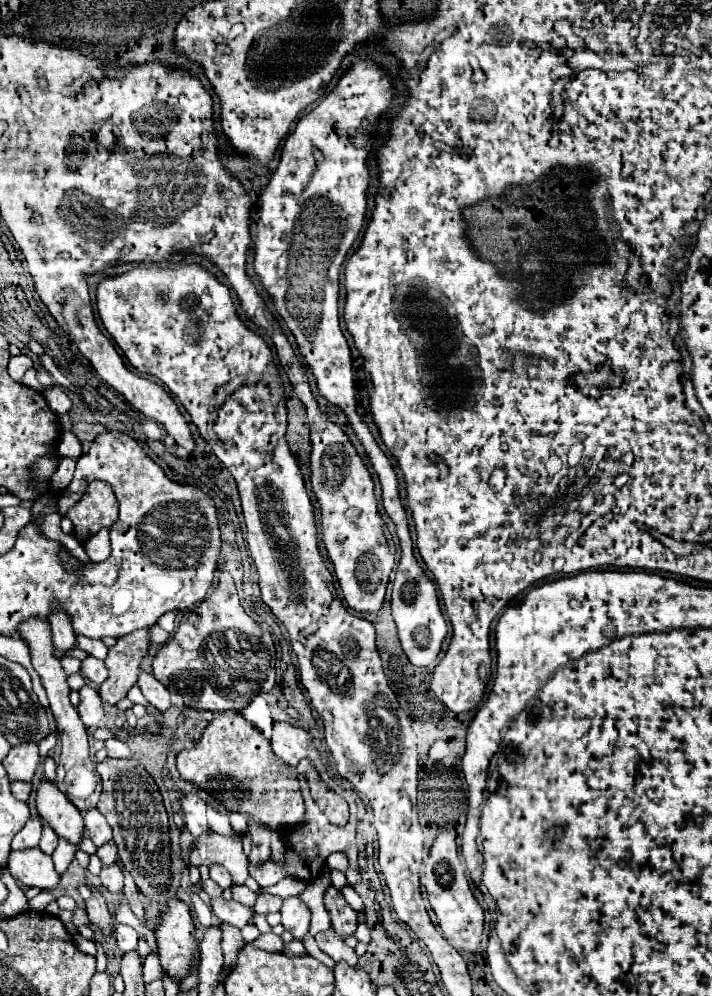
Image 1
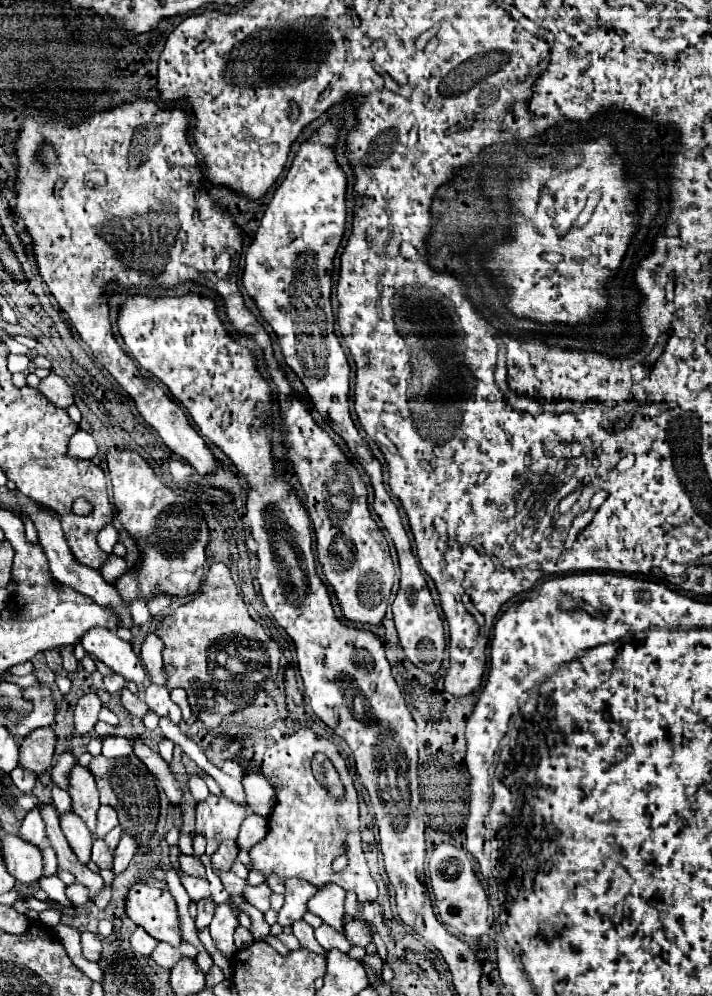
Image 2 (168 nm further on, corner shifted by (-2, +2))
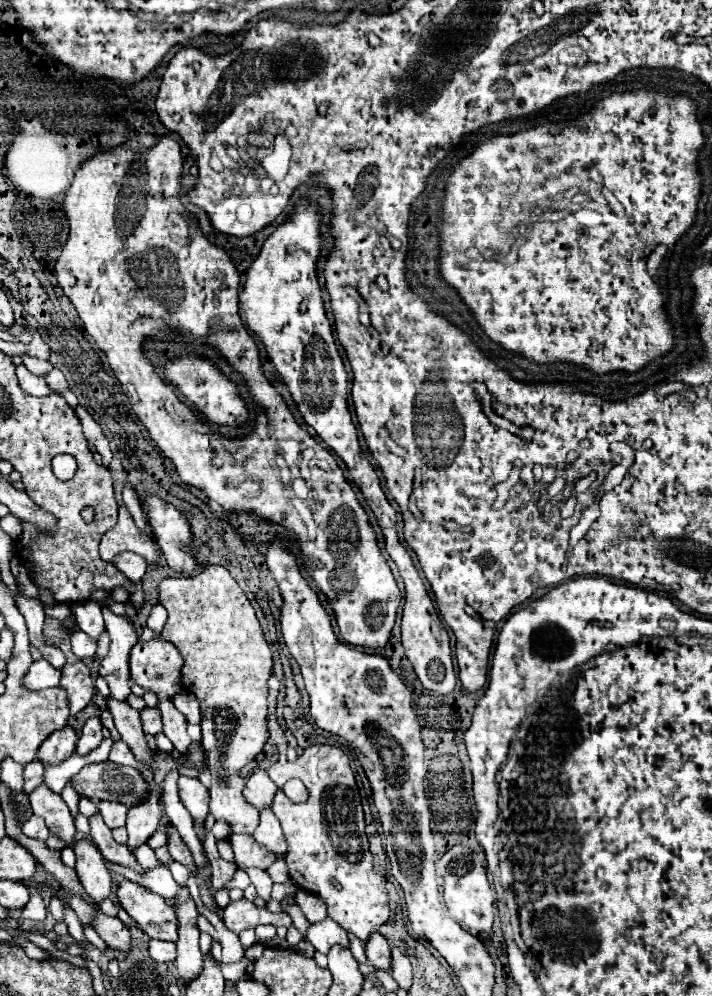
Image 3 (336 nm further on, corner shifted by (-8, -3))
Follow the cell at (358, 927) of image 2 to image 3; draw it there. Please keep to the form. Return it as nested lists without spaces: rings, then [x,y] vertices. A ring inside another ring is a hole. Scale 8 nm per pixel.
[[[378,932],[370,934],[370,938],[366,940],[364,948],[366,948],[368,962],[372,966],[390,970],[390,946],[388,946],[388,942],[386,942],[386,938],[382,934],[378,934]]]

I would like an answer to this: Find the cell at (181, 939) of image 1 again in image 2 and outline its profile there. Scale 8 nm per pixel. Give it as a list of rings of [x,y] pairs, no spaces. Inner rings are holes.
[[[144,881],[136,883],[130,887],[128,895],[126,895],[126,915],[140,925],[148,935],[152,935],[158,941],[166,941],[172,943],[174,947],[182,943],[182,935],[180,935],[180,923],[178,923],[178,913],[176,913],[176,901],[170,895],[170,891],[148,885]]]

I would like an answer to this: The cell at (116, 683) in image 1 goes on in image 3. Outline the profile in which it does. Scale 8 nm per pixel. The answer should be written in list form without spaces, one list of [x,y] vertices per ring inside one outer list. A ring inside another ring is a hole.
[[[146,706],[140,712],[140,718],[142,718],[142,726],[144,726],[146,734],[158,734],[158,732],[162,732],[162,722],[160,722],[158,708],[148,708]]]

